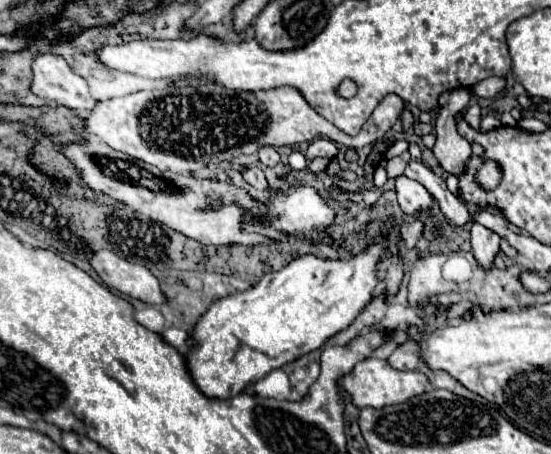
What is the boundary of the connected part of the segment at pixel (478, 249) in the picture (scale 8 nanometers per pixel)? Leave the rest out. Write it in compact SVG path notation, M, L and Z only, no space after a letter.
M473 224L471 226L471 246L473 246L473 256L477 260L477 264L483 268L483 270L491 270L493 268L493 260L497 256L497 252L500 250L501 238L479 226L479 224Z

